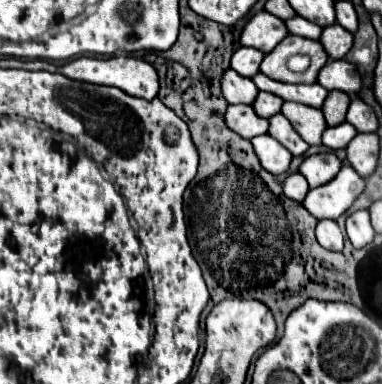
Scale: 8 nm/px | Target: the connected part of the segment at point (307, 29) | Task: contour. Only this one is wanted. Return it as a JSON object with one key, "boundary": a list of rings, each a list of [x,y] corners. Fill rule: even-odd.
{"boundary":[[[294,16],[294,18],[286,20],[286,28],[288,28],[290,34],[304,36],[304,38],[310,38],[310,40],[318,40],[320,34],[322,34],[320,26],[316,26],[314,22],[310,22],[306,18],[300,18],[300,16]]]}

